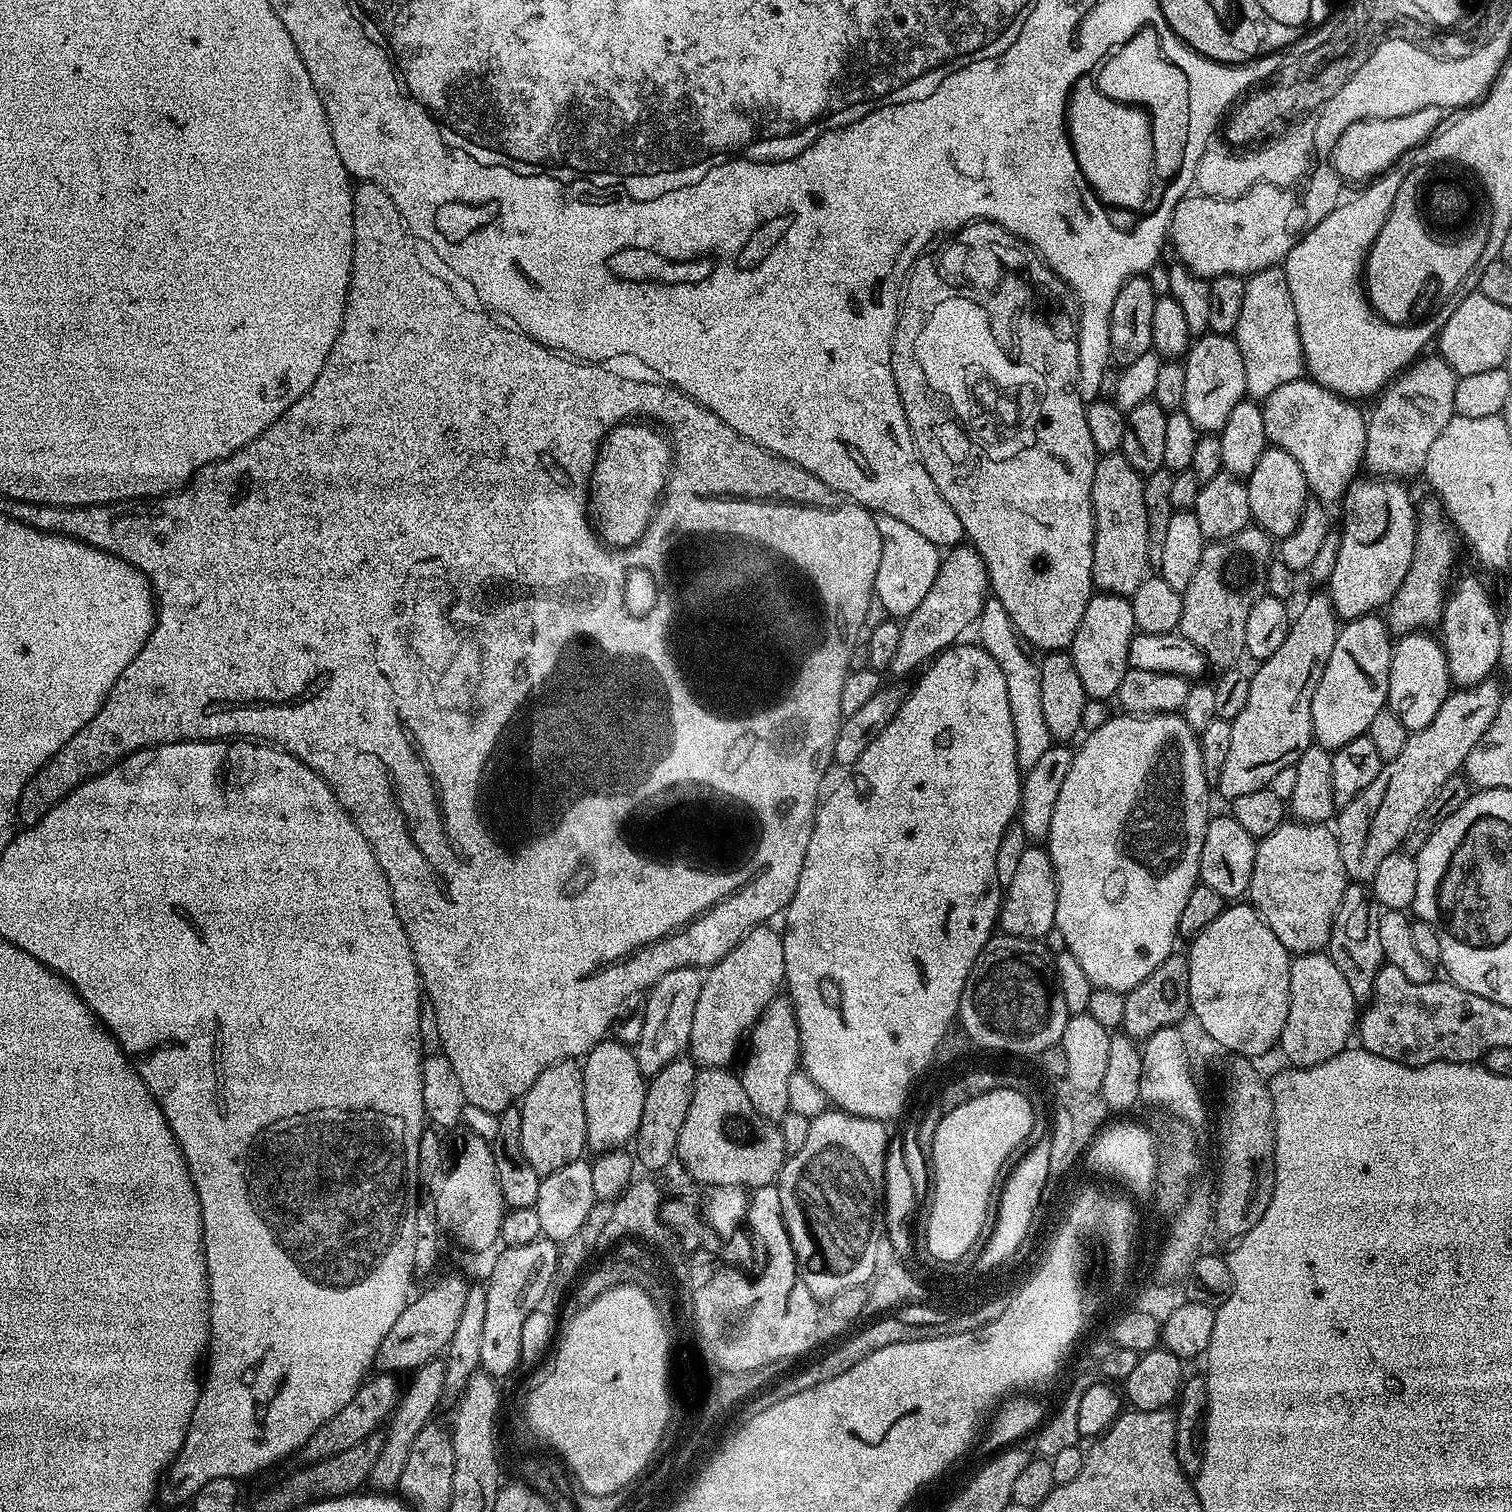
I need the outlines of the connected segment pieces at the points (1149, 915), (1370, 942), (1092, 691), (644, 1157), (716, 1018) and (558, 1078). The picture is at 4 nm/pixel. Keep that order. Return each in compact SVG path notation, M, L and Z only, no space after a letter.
M1119 714L1113 720L1100 724L1084 740L1084 745L1075 749L1070 766L1070 774L1062 781L1062 790L1058 790L1058 802L1054 802L1054 818L1050 818L1050 834L1046 841L1048 857L1056 871L1056 889L1058 906L1056 907L1056 926L1066 938L1068 952L1078 960L1083 973L1093 988L1105 988L1125 994L1138 982L1142 982L1156 967L1173 955L1172 943L1178 940L1178 918L1192 891L1200 880L1200 855L1202 842L1206 838L1206 826L1210 819L1208 812L1208 791L1210 785L1202 770L1202 750L1197 732L1180 714L1162 716L1134 716Z
M1352 882L1342 894L1342 902L1332 923L1332 933L1326 951L1334 966L1342 970L1346 983L1350 985L1350 991L1358 1002L1368 1002L1372 999L1378 970L1386 963L1382 954L1382 941L1378 935L1378 918L1381 911L1380 905L1372 899L1371 891L1363 883Z
M1094 594L1088 599L1086 614L1082 614L1082 622L1072 639L1070 655L1078 678L1082 678L1084 693L1093 701L1111 701L1115 697L1118 686L1122 686L1122 678L1128 673L1130 642L1137 632L1129 597Z
M679 1058L670 1062L656 1076L647 1081L642 1106L642 1122L634 1137L634 1160L648 1172L660 1172L668 1163L676 1160L678 1134L682 1134L682 1122L686 1122L686 1110L690 1110L690 1098L696 1085L697 1065L691 1059Z
M765 922L750 930L722 962L713 964L707 969L702 982L702 994L698 994L698 1006L694 1006L693 1025L687 1051L691 1059L700 1068L728 1068L731 1060L735 1058L736 1051L741 1051L746 1037L751 1033L752 1027L756 1025L756 1019L770 1006L772 1000L781 995L784 983L784 941L782 932L775 923Z
M559 1061L549 1063L546 1070L529 1083L531 1086L519 1107L522 1118L522 1150L534 1172L542 1178L581 1159L587 1145L585 1104L581 1088L583 1071L575 1061Z

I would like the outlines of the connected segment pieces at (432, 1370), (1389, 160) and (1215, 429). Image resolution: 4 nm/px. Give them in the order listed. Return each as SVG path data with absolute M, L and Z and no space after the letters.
M437 1358L430 1361L429 1364L423 1364L421 1368L415 1369L411 1373L412 1381L400 1393L400 1400L396 1403L396 1408L386 1421L386 1427L383 1429L382 1450L378 1450L378 1458L374 1461L374 1470L370 1470L368 1475L368 1484L371 1485L377 1493L388 1494L393 1490L399 1489L402 1470L406 1470L406 1458L410 1455L410 1446L414 1446L414 1438L424 1427L433 1419L436 1412L436 1406L440 1398L445 1395L444 1378L446 1370L444 1369L444 1360Z
M1423 107L1412 114L1400 115L1398 118L1362 120L1352 123L1344 131L1333 152L1333 169L1345 181L1369 181L1393 167L1402 154L1412 151L1425 143L1443 123L1443 109L1438 107Z
M1205 334L1193 343L1186 353L1183 361L1186 370L1186 398L1184 399L1183 412L1194 422L1197 433L1218 434L1226 426L1226 418L1230 418L1230 410L1238 406L1240 400L1246 396L1246 366L1242 366L1242 354L1238 350L1232 336L1217 336Z

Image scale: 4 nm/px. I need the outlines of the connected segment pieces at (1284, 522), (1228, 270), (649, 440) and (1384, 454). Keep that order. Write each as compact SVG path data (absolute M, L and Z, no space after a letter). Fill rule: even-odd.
M1265 447L1262 458L1258 458L1258 466L1246 478L1250 510L1255 527L1260 528L1277 541L1285 540L1298 526L1304 513L1306 502L1310 499L1308 483L1302 474L1302 466L1294 462L1286 450Z
M1258 188L1252 192L1252 200L1226 202L1217 197L1189 194L1178 202L1172 211L1170 244L1176 247L1175 259L1195 276L1238 276L1247 278L1255 272L1283 265L1301 236L1308 233L1304 220L1292 220L1294 214L1286 214L1276 204L1276 190ZM1268 200L1270 204L1262 204ZM1290 216L1290 220L1286 220Z
M640 422L619 424L600 445L600 455L592 468L590 502L658 502L669 475L670 445L667 439L655 427Z
M1439 354L1425 355L1404 369L1383 389L1380 401L1376 404L1372 416L1367 417L1366 446L1364 447L1363 467L1369 468L1371 475L1376 478L1404 478L1400 476L1419 477L1426 466L1426 454L1430 454L1430 445L1438 434L1450 422L1455 413L1454 390L1458 379L1456 371L1446 363Z

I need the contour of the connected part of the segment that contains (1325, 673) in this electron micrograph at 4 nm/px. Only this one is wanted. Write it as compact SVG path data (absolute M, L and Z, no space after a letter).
M1376 614L1360 616L1347 621L1337 631L1330 662L1322 670L1312 703L1312 735L1321 748L1335 750L1365 735L1372 719L1388 703L1394 644L1387 623L1378 617Z

